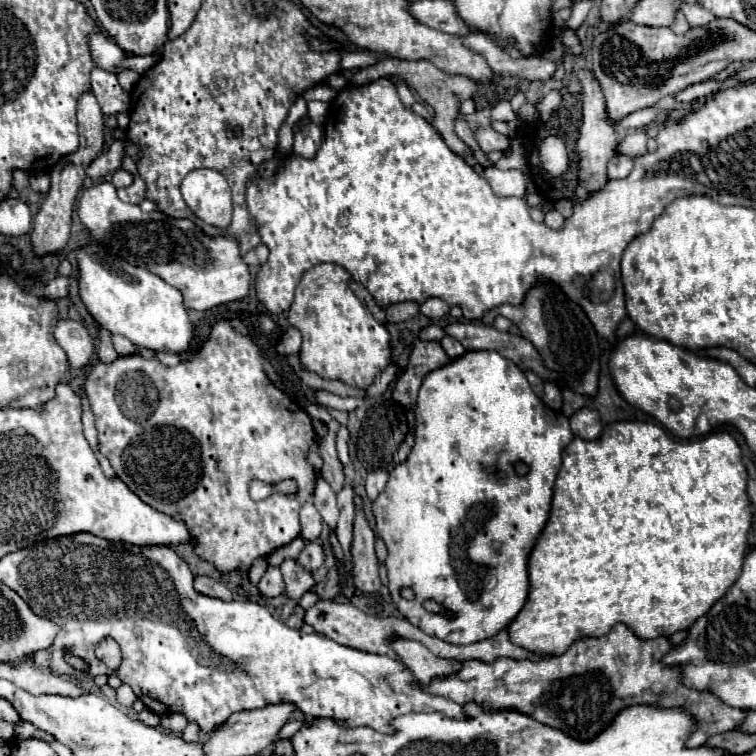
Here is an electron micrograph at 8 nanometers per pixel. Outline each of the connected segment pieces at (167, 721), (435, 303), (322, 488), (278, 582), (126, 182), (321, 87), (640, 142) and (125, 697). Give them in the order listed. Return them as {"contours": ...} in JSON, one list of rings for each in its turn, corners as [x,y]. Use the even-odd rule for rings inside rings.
{"contours":[[[[168,714],[168,716],[162,716],[160,718],[160,728],[164,728],[166,732],[172,732],[172,734],[180,734],[184,728],[186,728],[188,720],[182,716],[182,714]]],[[[428,298],[428,300],[420,306],[420,310],[422,310],[424,316],[428,316],[428,318],[432,318],[432,320],[440,320],[440,318],[444,318],[444,316],[450,312],[450,306],[448,306],[444,300],[440,300],[440,298]]],[[[318,478],[316,488],[314,488],[314,506],[322,514],[322,520],[334,530],[338,522],[338,514],[340,514],[338,504],[336,504],[336,492],[322,478]]],[[[270,566],[270,568],[266,570],[266,574],[262,576],[258,588],[260,588],[260,592],[262,592],[264,596],[270,596],[270,598],[280,596],[280,594],[284,592],[284,580],[282,580],[280,568]]],[[[118,168],[118,170],[112,174],[112,184],[114,184],[116,188],[126,188],[126,186],[130,186],[130,182],[134,182],[134,176],[132,176],[128,170],[124,170],[124,168]]],[[[318,84],[316,88],[308,90],[308,92],[304,94],[304,98],[306,98],[306,100],[324,100],[324,102],[328,102],[328,100],[334,98],[334,90],[332,90],[330,86],[326,86],[326,84]]],[[[636,130],[634,134],[630,134],[628,138],[622,140],[620,144],[620,152],[628,158],[635,158],[647,152],[646,130]]],[[[122,684],[116,692],[118,692],[118,702],[120,702],[122,706],[130,708],[130,706],[136,702],[136,694],[132,692],[132,688],[130,688],[128,684]]]]}

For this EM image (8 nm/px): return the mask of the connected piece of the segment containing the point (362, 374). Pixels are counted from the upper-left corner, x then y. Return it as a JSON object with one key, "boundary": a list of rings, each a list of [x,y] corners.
{"boundary":[[[318,264],[308,270],[296,288],[296,298],[290,306],[288,320],[294,328],[302,332],[302,368],[316,372],[324,380],[342,380],[348,386],[368,388],[390,362],[390,334],[382,324],[374,320],[372,312],[354,296],[354,292],[348,288],[348,280],[350,274],[336,264]]]}

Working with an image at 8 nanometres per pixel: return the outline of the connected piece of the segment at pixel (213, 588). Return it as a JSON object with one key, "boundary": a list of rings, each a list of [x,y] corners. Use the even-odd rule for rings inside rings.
{"boundary":[[[196,576],[194,586],[200,594],[214,596],[214,598],[220,598],[220,600],[232,600],[232,592],[228,590],[228,586],[210,578],[210,576]]]}

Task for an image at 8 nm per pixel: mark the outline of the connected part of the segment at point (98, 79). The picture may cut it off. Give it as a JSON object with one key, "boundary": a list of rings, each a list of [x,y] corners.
{"boundary":[[[94,68],[90,84],[92,84],[92,92],[94,92],[94,96],[96,96],[96,100],[98,100],[104,114],[128,112],[130,98],[120,88],[120,84],[118,84],[118,80],[112,72],[106,72],[102,68]]]}

